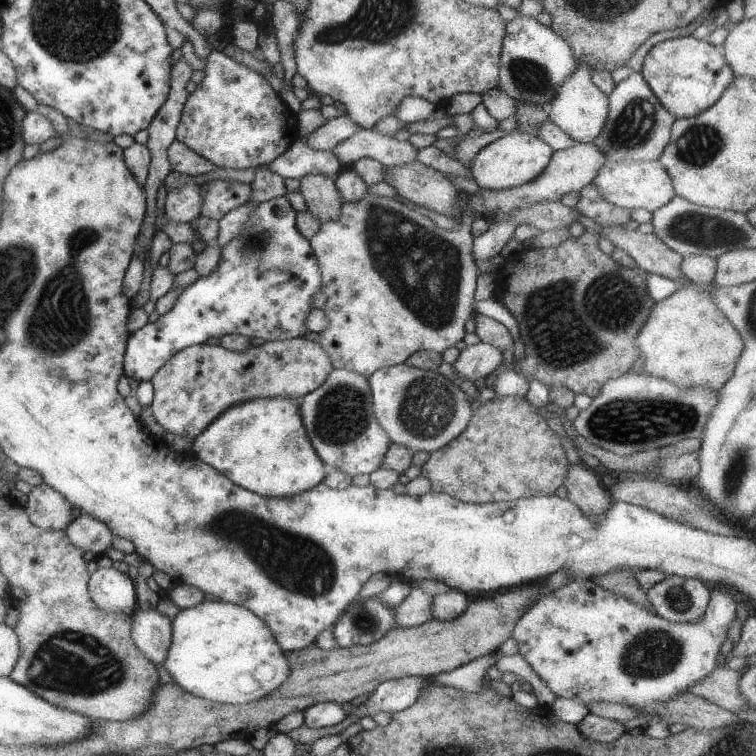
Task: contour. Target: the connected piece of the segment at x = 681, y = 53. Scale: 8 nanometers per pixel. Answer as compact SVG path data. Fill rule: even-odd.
M693 34L658 42L645 56L641 73L662 106L678 118L698 116L707 108L714 106L735 77L730 64L726 62L722 48L712 45L708 40L694 38Z

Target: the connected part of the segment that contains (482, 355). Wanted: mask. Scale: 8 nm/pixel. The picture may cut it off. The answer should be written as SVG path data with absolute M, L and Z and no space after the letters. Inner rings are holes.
M481 341L478 342L476 346L464 348L464 350L460 352L458 359L452 364L452 367L458 376L475 383L477 379L487 378L490 374L494 373L502 363L502 360L503 354L498 348Z

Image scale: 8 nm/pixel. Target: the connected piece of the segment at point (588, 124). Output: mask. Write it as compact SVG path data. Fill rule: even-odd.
M580 66L566 80L548 107L549 120L574 140L574 143L592 143L603 132L609 114L609 99L591 80L591 70Z

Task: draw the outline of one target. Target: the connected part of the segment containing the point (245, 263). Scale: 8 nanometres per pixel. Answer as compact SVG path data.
M287 194L259 203L250 212L238 235L221 247L220 261L213 272L204 277L199 276L194 284L185 288L170 312L130 336L125 349L124 374L139 382L150 381L174 354L191 345L205 344L209 338L222 339L228 334L262 338L264 341L304 337L308 332L305 319L312 309L310 300L321 288L321 275L309 240L297 230L296 214L295 208L289 204Z

